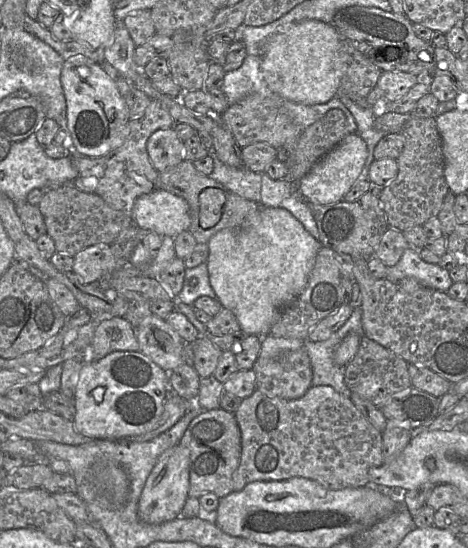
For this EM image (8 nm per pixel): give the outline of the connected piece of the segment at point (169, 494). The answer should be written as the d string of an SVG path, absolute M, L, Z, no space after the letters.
M179 444L160 455L146 480L138 501L137 514L142 522L159 524L179 517L187 498L189 498L189 466L189 450Z

